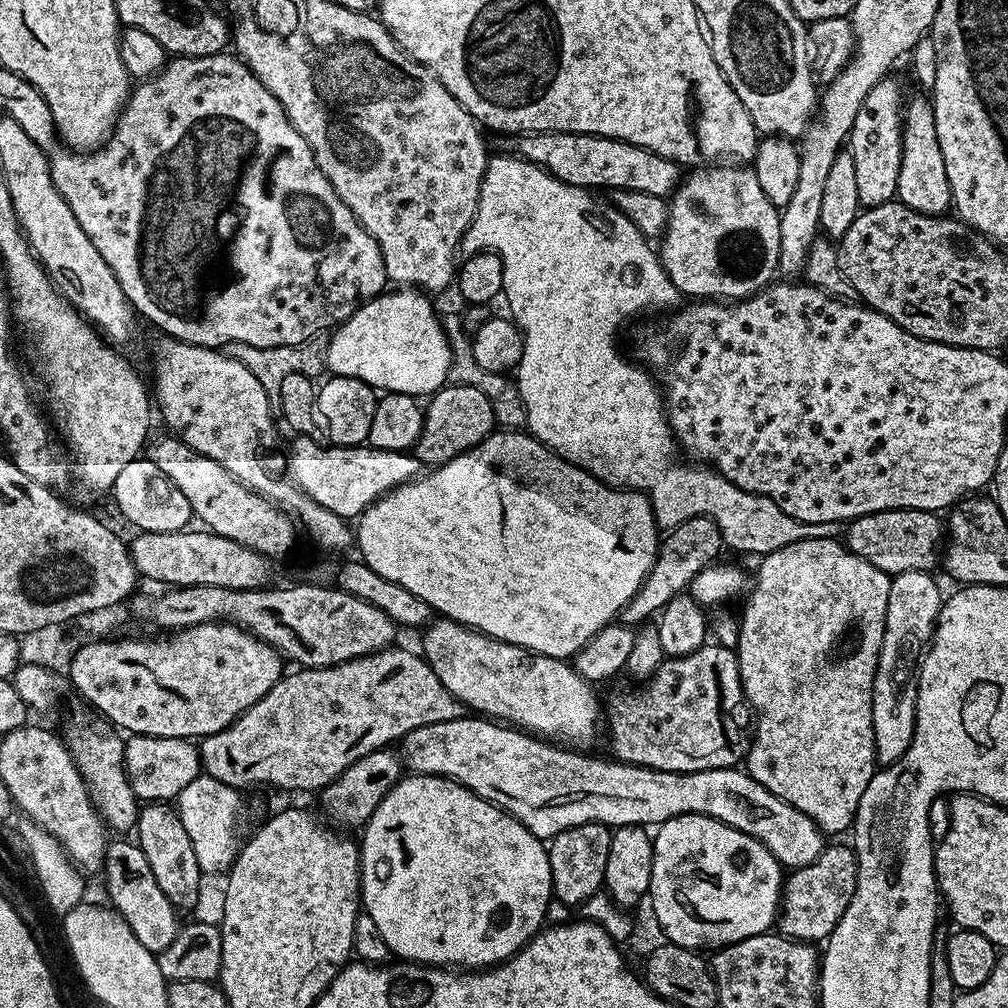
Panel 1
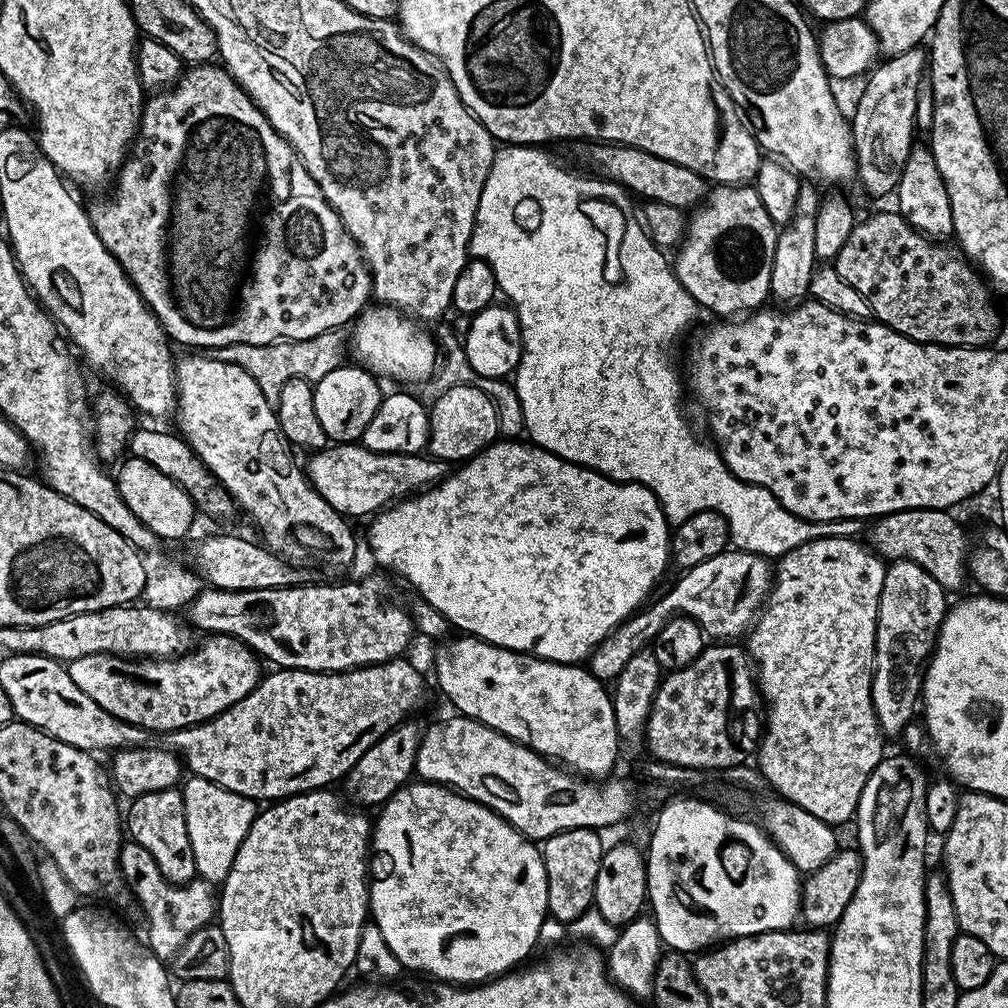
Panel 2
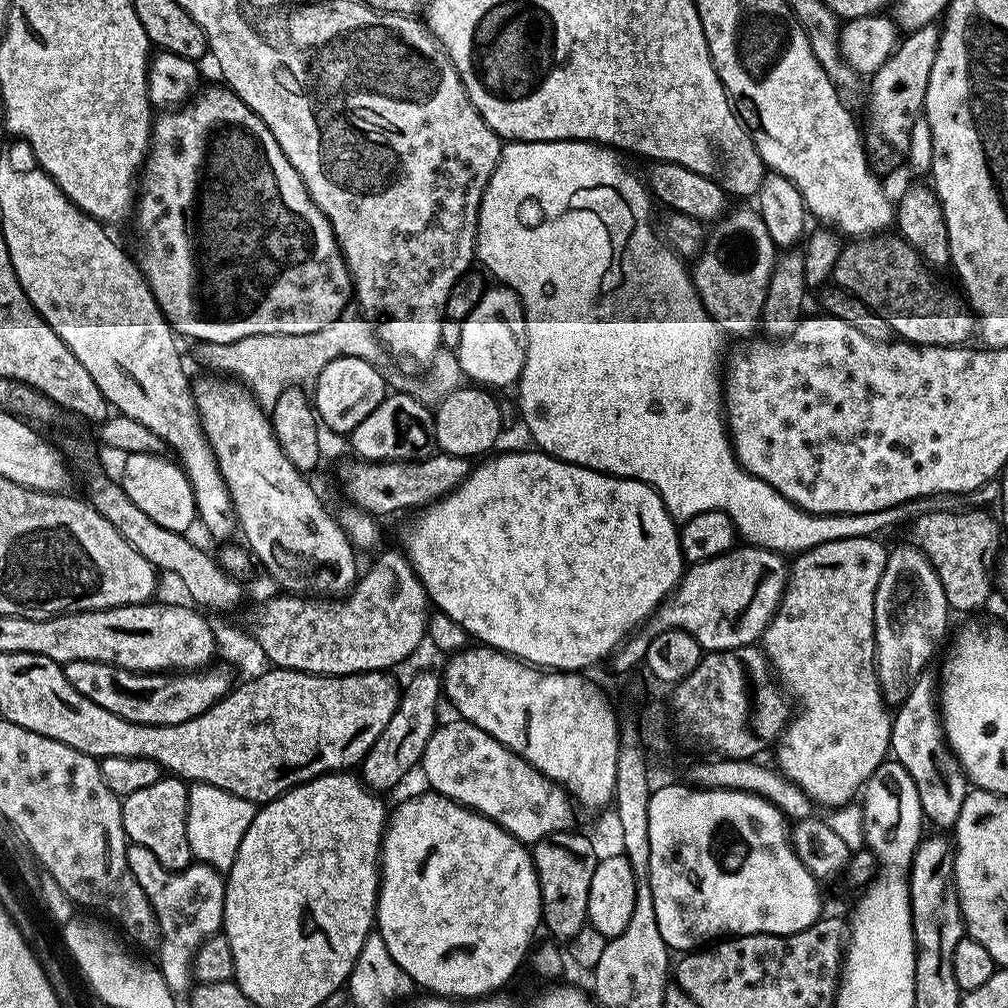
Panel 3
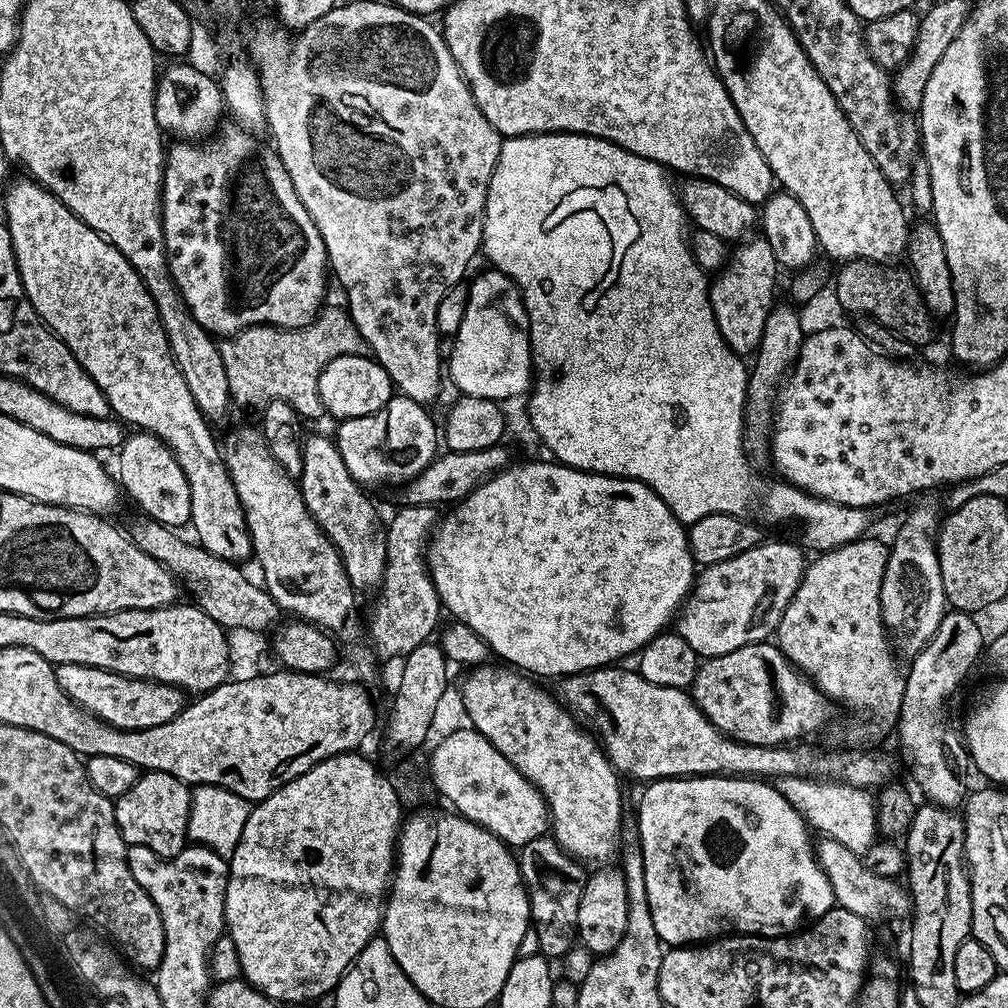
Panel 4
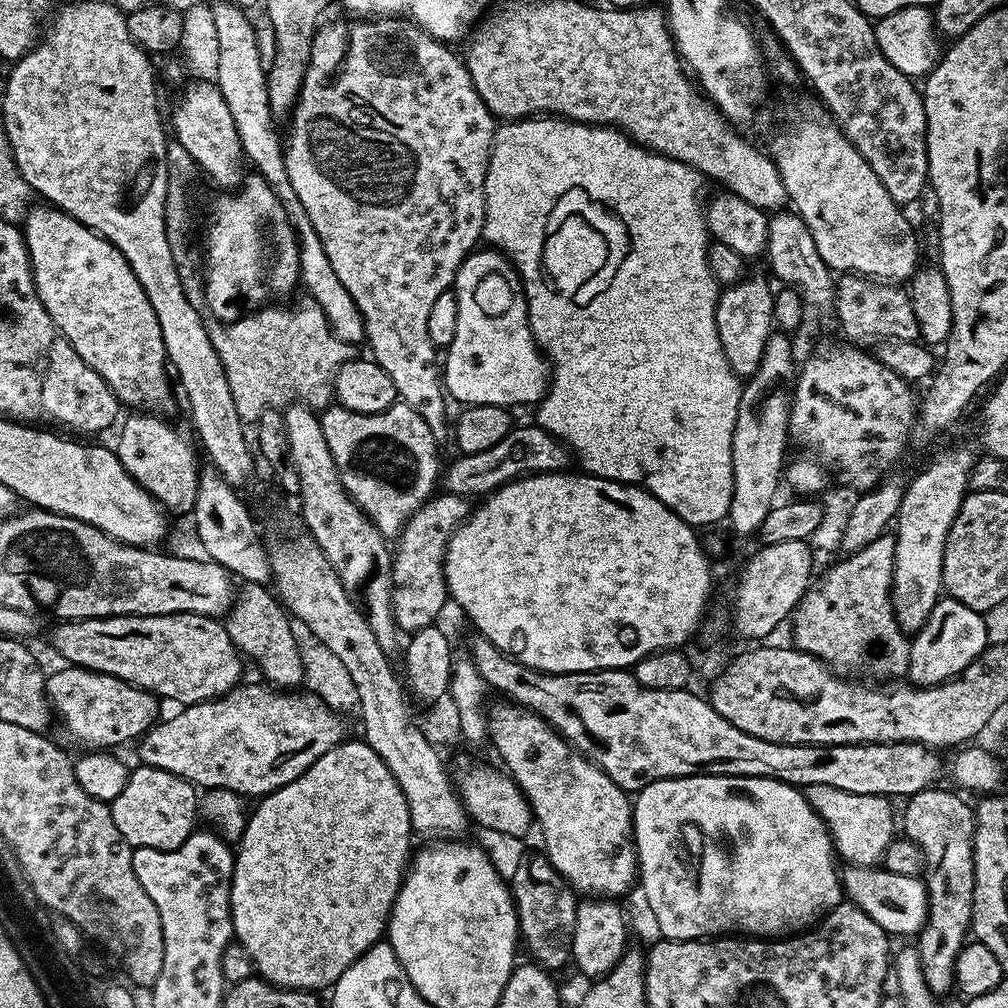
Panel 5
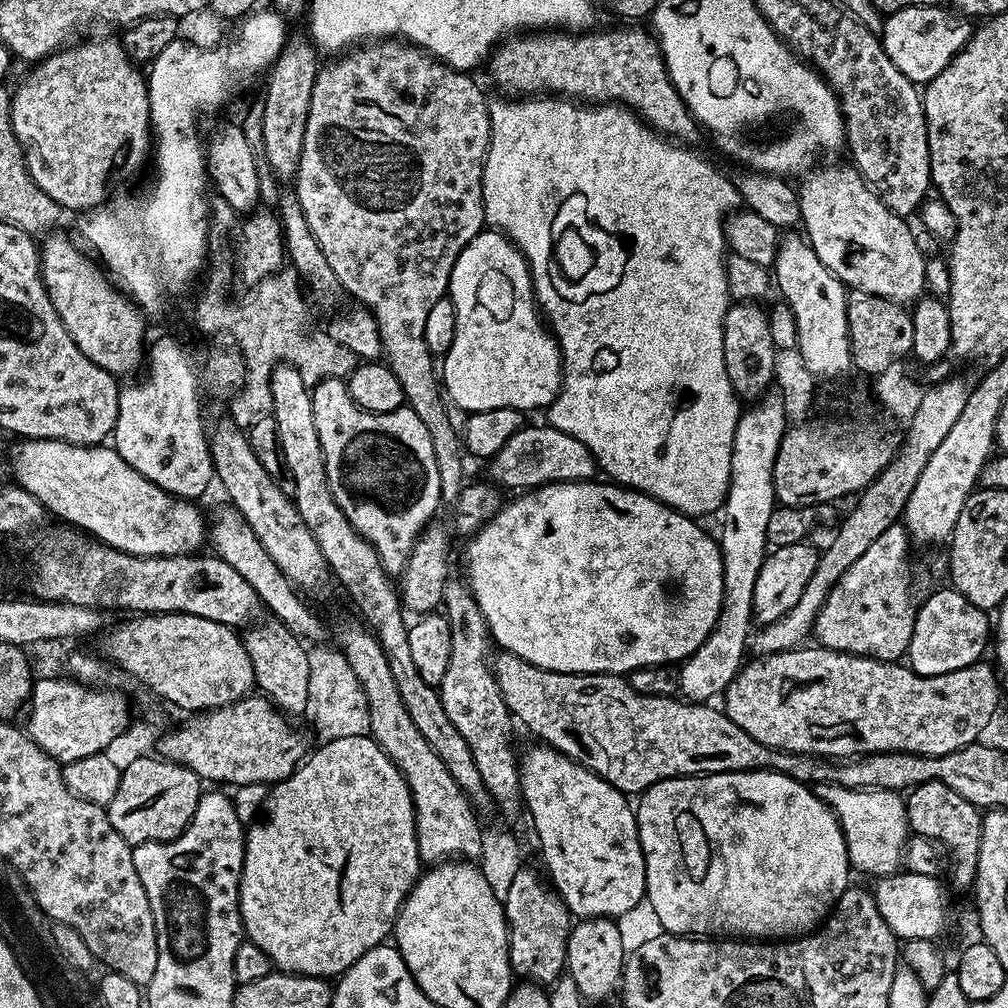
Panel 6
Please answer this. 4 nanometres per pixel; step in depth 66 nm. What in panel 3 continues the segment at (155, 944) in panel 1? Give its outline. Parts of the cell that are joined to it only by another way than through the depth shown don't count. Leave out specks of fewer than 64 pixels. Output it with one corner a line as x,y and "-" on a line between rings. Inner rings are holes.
132,844
128,849
128,865
146,898
150,898
150,906
156,915
156,921
160,927
160,942
158,953
158,967
160,973
166,978
166,986
177,994
187,993
193,987
194,977
192,975
192,959
196,956
196,951
204,945
205,940
217,935
221,931
224,922
224,886
225,877
219,871
208,864
193,862
180,872
172,872
169,868
164,868
150,850
146,850
140,844

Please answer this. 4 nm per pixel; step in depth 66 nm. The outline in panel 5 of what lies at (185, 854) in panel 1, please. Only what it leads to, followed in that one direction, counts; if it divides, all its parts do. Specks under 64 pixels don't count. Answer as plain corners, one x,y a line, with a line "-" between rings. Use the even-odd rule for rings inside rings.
147,766
133,767
129,771
128,781
122,790
122,794
118,794
118,798
114,798
110,802
114,826
118,826
122,838
126,843
132,845
133,849
174,850
178,846
182,846
182,842
186,842
186,838
192,835
197,827
198,794
196,798
196,792
197,789
189,780
183,780
182,777
170,774
166,770

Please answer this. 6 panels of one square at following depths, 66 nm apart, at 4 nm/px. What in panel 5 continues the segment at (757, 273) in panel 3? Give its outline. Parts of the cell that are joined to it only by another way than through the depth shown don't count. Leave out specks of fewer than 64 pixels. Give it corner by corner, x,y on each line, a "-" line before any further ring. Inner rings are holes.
749,275
747,278
725,287
716,304
716,325
726,362
735,370
737,376
753,376
762,362
762,352
766,342
774,331
772,311
774,310
774,288
771,288
760,276

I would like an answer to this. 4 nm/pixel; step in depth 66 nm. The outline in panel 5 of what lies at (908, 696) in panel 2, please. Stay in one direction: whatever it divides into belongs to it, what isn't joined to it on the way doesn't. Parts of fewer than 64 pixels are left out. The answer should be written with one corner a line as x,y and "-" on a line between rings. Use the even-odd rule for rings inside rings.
956,448
942,453
929,468
907,481
902,506
894,521
896,553
892,572
892,608
905,634
915,634
927,623
942,596
940,575
946,534
950,534
950,526
969,493
968,475
973,463
974,456
964,448

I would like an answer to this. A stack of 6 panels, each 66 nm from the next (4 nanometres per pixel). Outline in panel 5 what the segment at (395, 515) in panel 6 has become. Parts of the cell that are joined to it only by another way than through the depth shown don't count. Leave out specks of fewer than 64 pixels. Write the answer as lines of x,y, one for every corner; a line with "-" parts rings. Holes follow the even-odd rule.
403,402
374,414
329,406
319,417
326,446
334,454
334,466
338,466
340,481
350,498
385,538
399,537
404,524
428,501
435,489
432,487
438,484
442,464
436,461
438,441
430,426

